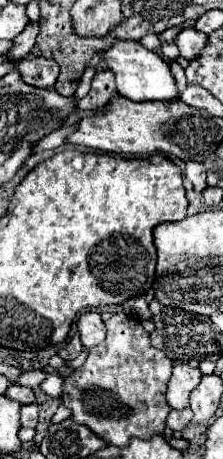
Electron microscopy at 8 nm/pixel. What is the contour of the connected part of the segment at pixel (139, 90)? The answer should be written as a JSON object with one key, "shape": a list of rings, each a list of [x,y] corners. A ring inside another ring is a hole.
{"shape":[[[114,40],[114,44],[104,52],[104,62],[114,72],[118,94],[124,98],[130,98],[134,102],[178,98],[168,62],[164,62],[160,54],[146,50],[138,40]]]}

